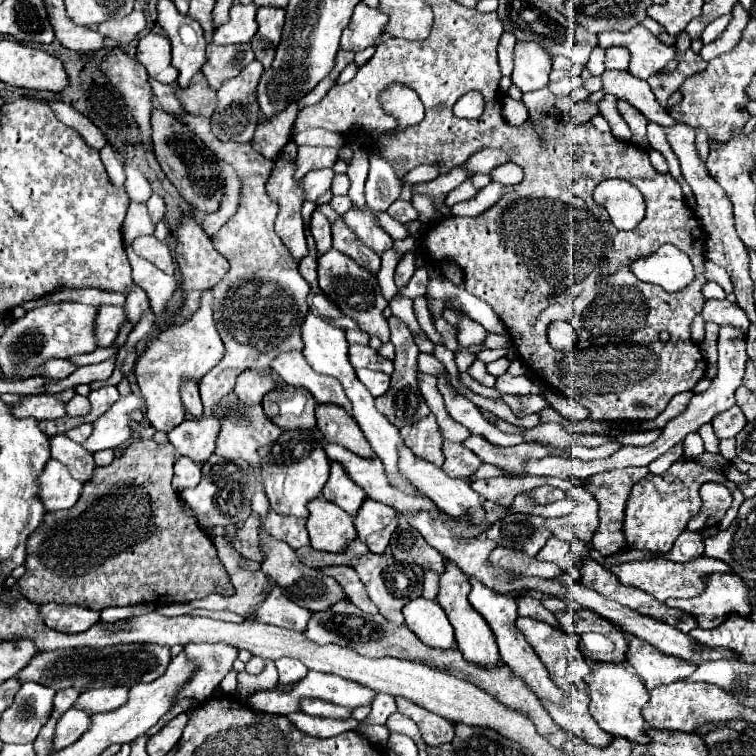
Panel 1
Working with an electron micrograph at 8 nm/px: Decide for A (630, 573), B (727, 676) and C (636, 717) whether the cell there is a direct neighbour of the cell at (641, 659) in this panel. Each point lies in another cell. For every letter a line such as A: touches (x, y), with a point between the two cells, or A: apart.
A: apart
B: touches (691, 673)
C: touches (638, 676)

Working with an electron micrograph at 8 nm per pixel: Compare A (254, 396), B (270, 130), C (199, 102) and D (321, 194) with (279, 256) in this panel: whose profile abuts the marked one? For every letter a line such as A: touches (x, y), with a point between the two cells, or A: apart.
A: touches (258, 373)
B: touches (261, 153)
C: touches (198, 115)
D: apart

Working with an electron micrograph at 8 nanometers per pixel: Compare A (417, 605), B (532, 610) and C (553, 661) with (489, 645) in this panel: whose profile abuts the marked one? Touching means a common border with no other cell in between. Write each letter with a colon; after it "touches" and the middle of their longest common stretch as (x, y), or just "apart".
A: touches (448, 620)
B: apart
C: apart

